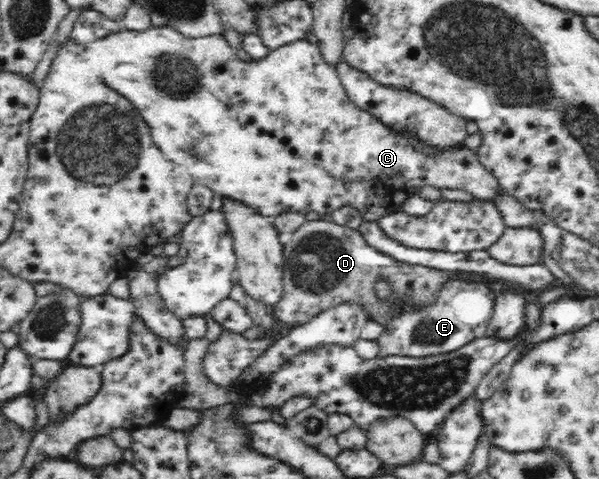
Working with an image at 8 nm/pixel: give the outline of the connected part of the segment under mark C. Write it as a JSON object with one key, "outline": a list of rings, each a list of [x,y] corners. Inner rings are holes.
{"outline":[[[169,25],[163,27],[149,27],[145,31],[122,28],[121,31],[113,31],[101,39],[89,41],[83,47],[83,59],[91,63],[91,67],[97,71],[97,79],[115,93],[124,97],[138,111],[151,131],[154,145],[161,151],[162,156],[173,163],[182,166],[191,175],[195,184],[203,185],[213,191],[222,199],[238,201],[252,209],[255,213],[264,216],[276,216],[287,212],[315,211],[319,215],[331,214],[341,207],[353,207],[362,215],[363,221],[376,221],[383,214],[401,210],[402,201],[416,193],[419,186],[433,185],[439,189],[460,189],[468,191],[480,200],[495,200],[501,195],[506,195],[505,188],[499,184],[495,174],[481,165],[475,151],[455,149],[441,154],[439,157],[426,157],[417,152],[403,136],[391,127],[381,123],[374,115],[358,108],[347,96],[342,88],[337,71],[333,66],[325,64],[325,59],[318,49],[307,39],[297,39],[287,45],[277,47],[269,52],[267,57],[247,62],[237,57],[237,50],[226,41],[223,35],[207,35],[207,37],[186,37],[179,30]]]}

